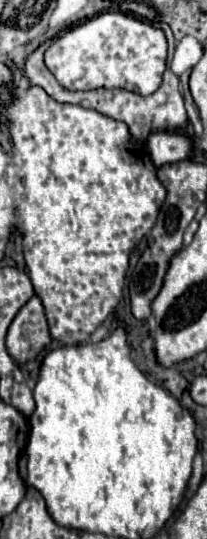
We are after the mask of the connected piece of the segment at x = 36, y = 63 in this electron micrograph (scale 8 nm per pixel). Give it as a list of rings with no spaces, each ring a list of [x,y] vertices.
[[[40,45],[34,53],[30,53],[26,57],[26,63],[24,63],[24,75],[28,79],[30,85],[38,85],[42,87],[52,99],[56,99],[58,103],[72,103],[72,105],[82,105],[86,109],[94,109],[106,117],[112,117],[118,121],[124,121],[128,127],[130,127],[130,133],[134,137],[138,137],[138,141],[144,141],[152,131],[156,129],[162,129],[162,131],[174,131],[174,129],[180,129],[188,123],[188,117],[186,117],[186,109],[184,109],[184,99],[178,91],[178,77],[170,71],[170,67],[164,71],[164,81],[160,85],[158,91],[154,91],[152,95],[148,97],[142,97],[138,93],[132,93],[132,91],[124,91],[124,89],[94,89],[94,91],[68,91],[64,89],[56,79],[54,75],[46,69],[44,61],[42,61],[42,53],[44,53],[44,45]]]

